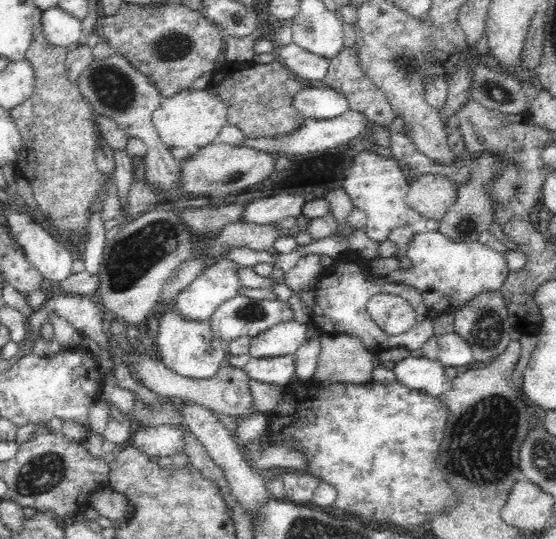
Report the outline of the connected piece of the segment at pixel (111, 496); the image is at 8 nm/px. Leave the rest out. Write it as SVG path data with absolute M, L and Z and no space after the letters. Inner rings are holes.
M108 484L95 489L88 500L88 505L96 509L101 517L107 517L113 522L128 519L131 516L132 507L127 497Z

